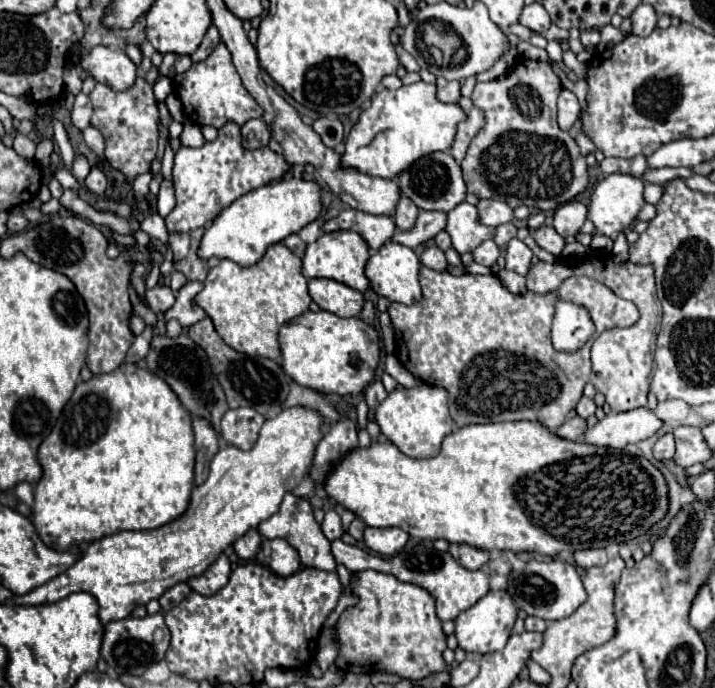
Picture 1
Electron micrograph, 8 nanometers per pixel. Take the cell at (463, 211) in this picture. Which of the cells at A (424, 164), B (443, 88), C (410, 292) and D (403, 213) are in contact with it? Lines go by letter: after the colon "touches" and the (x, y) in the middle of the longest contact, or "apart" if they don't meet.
A: touches (455, 206)
B: apart
C: apart
D: apart

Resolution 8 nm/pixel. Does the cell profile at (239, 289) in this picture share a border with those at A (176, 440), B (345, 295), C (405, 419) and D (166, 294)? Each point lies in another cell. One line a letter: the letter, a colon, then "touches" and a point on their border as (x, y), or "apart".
A: apart
B: touches (308, 291)
C: apart
D: apart

